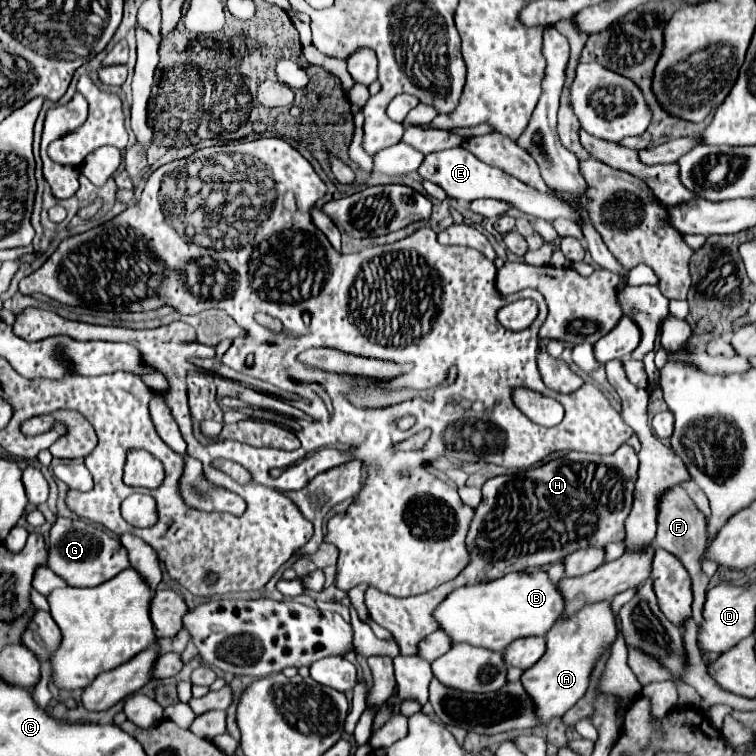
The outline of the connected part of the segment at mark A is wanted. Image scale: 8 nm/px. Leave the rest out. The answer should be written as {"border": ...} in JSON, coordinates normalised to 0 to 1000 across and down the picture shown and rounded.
{"border":[[[788,795],[772,800],[765,811],[738,819],[722,837],[722,864],[717,872],[693,888],[690,906],[696,917],[706,925],[709,946],[717,956],[743,948],[780,909],[783,885],[788,885],[794,869],[810,856],[817,843],[815,813],[807,795]]]}

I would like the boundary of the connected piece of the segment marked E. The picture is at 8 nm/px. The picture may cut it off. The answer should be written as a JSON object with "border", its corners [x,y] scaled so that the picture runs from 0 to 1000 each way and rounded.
{"border":[[[593,197],[593,200],[569,202],[569,205],[563,205],[553,229],[558,231],[558,237],[569,237],[577,245],[582,245],[590,253],[590,258],[598,263],[608,263],[616,269],[624,269],[627,263],[638,263],[638,261],[661,263],[661,266],[672,266],[675,271],[680,271],[690,282],[698,282],[701,287],[712,287],[712,290],[722,290],[722,292],[730,292],[735,287],[746,287],[746,290],[762,292],[762,298],[770,300],[770,284],[762,274],[757,274],[754,269],[749,269],[733,258],[714,255],[714,253],[698,247],[696,242],[675,234],[672,229],[667,229],[651,218],[643,218],[640,213],[630,210],[616,197]]]}

